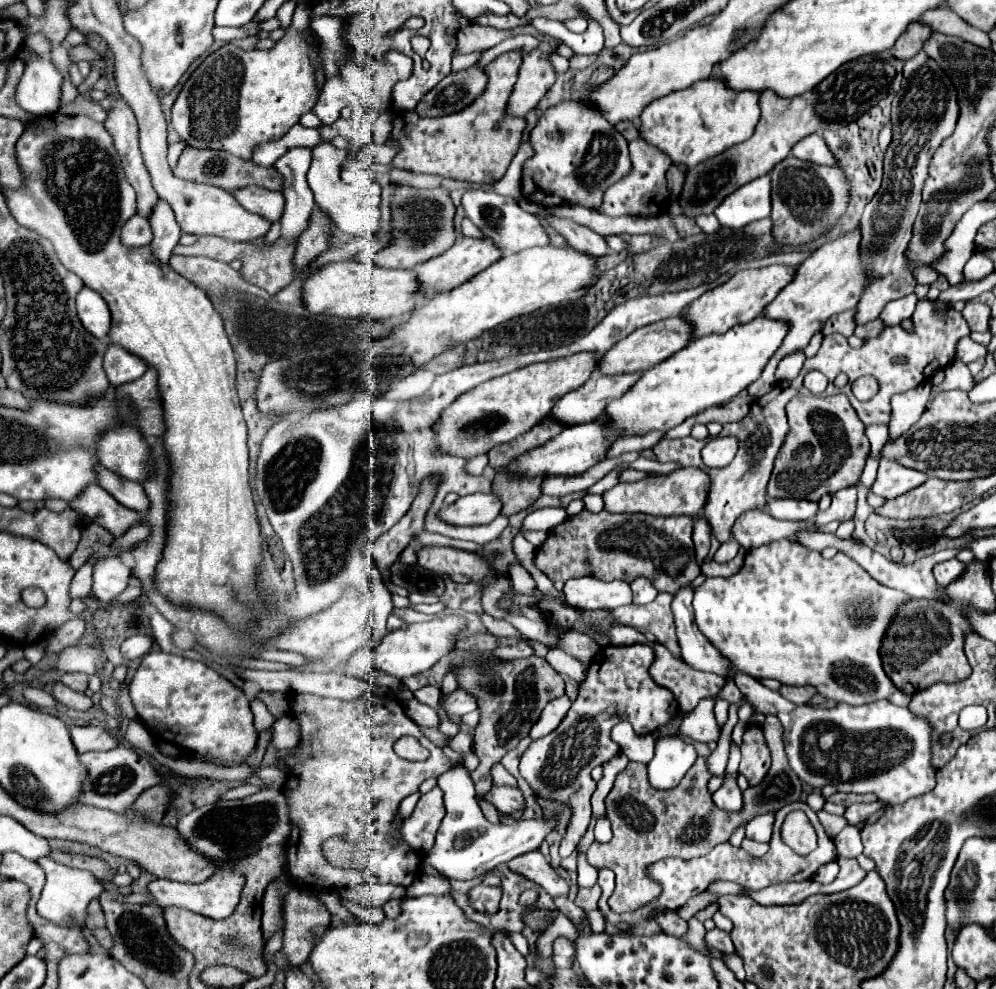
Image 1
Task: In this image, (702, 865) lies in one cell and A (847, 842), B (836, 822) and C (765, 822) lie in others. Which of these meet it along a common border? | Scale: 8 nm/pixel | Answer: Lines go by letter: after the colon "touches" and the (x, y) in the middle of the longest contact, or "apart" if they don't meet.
A: touches (835, 846)
B: touches (823, 826)
C: touches (772, 827)

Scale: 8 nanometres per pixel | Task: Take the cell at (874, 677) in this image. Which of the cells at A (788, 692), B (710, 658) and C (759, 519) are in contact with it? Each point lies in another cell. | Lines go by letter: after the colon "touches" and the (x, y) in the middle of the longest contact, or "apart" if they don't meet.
A: touches (800, 686)
B: touches (707, 637)
C: touches (768, 543)

